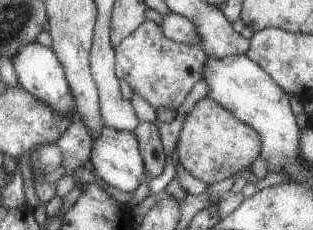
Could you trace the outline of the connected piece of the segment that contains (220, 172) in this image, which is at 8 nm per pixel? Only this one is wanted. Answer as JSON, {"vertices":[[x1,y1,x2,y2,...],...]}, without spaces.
{"vertices":[[205,96,186,116,178,138,180,164,193,176,207,184,221,182,231,174,239,174,249,167,259,154,257,131,238,119,213,97]]}

